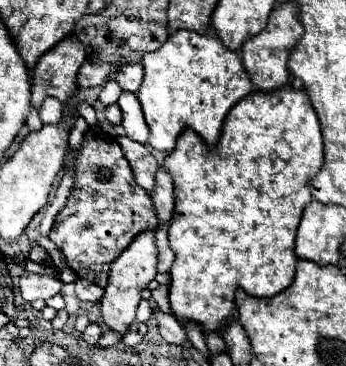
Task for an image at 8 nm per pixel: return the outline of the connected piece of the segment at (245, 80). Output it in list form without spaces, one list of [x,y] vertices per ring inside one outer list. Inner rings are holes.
[[[177,30],[159,50],[143,56],[143,66],[145,76],[137,90],[137,100],[149,126],[147,144],[165,154],[175,148],[179,134],[187,128],[193,128],[193,132],[197,132],[205,144],[213,148],[229,110],[253,92],[241,54],[225,48],[217,36]]]

